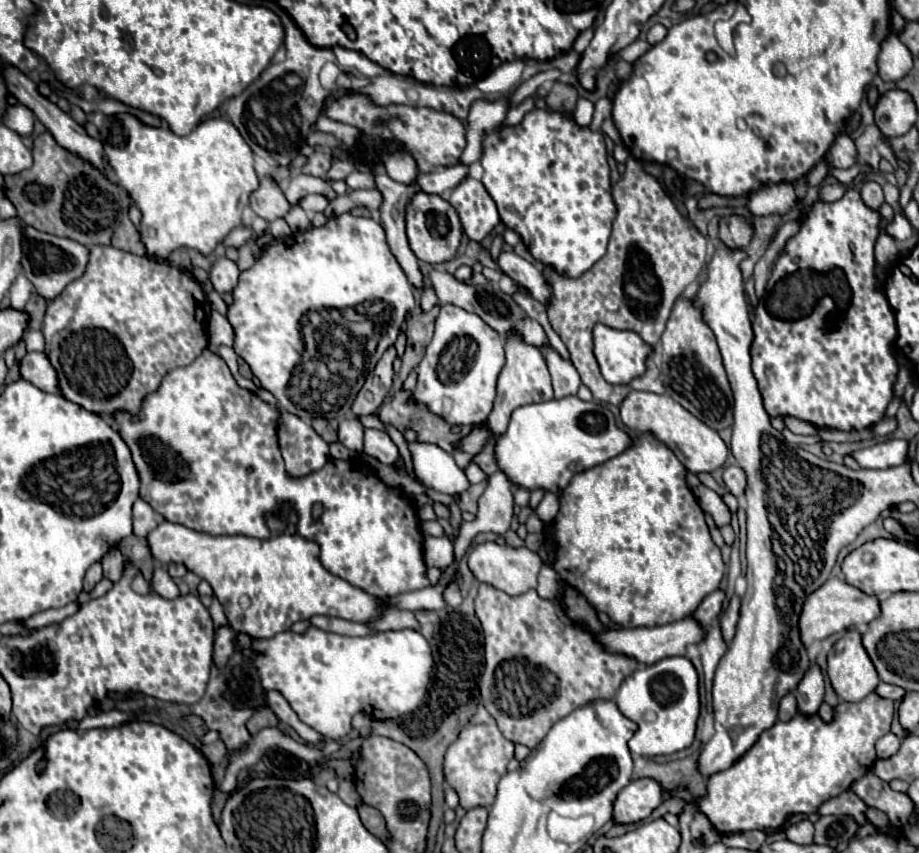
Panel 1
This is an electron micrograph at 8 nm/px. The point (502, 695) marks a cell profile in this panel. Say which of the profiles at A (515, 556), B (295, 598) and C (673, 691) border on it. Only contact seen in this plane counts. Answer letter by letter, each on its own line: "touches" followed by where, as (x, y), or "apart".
A: touches (503, 590)
B: apart
C: touches (625, 678)

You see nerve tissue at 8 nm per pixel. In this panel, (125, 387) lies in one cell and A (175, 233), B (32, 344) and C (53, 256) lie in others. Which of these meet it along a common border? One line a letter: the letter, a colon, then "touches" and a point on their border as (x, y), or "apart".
A: touches (156, 257)
B: touches (43, 338)
C: touches (76, 278)

